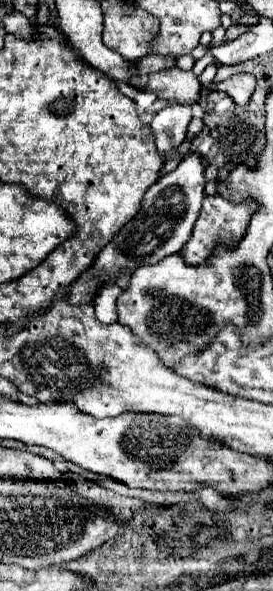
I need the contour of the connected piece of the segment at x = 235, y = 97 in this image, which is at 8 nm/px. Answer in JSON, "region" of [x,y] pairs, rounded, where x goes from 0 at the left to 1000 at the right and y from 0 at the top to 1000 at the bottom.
{"region":[[[864,124],[842,134],[784,144],[791,154],[828,157],[879,181],[894,181],[908,174],[916,161],[930,157],[930,147],[938,147],[938,134],[916,124]]]}

